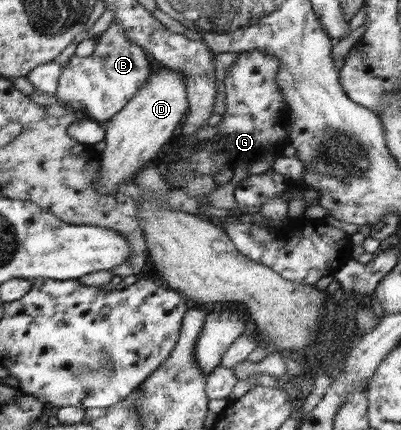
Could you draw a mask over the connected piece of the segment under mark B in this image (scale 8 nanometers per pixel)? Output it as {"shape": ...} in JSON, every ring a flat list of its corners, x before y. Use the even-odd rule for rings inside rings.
{"shape":[[112,22,95,40,95,51,91,55,73,55,62,68,55,96,65,102,78,100,88,117,105,124,135,96,135,92,149,80,157,65,141,45,131,43,125,29,117,23]]}

